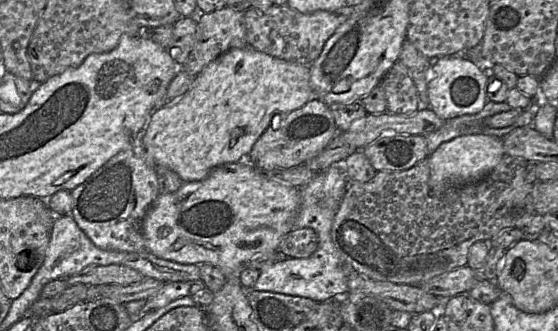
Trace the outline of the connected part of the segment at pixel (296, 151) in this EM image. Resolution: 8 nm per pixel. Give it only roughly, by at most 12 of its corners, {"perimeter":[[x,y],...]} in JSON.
{"perimeter":[[314,99],[273,117],[247,160],[297,167],[337,133]]}

